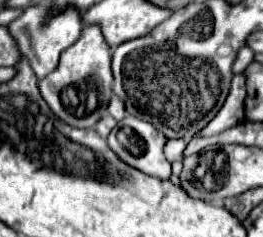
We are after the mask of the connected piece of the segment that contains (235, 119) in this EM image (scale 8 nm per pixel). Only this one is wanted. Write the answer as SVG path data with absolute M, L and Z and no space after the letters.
M237 74L231 82L231 92L219 110L219 114L201 130L203 136L213 136L219 134L239 122L245 120L245 110L243 110L243 100L245 100L245 76Z

